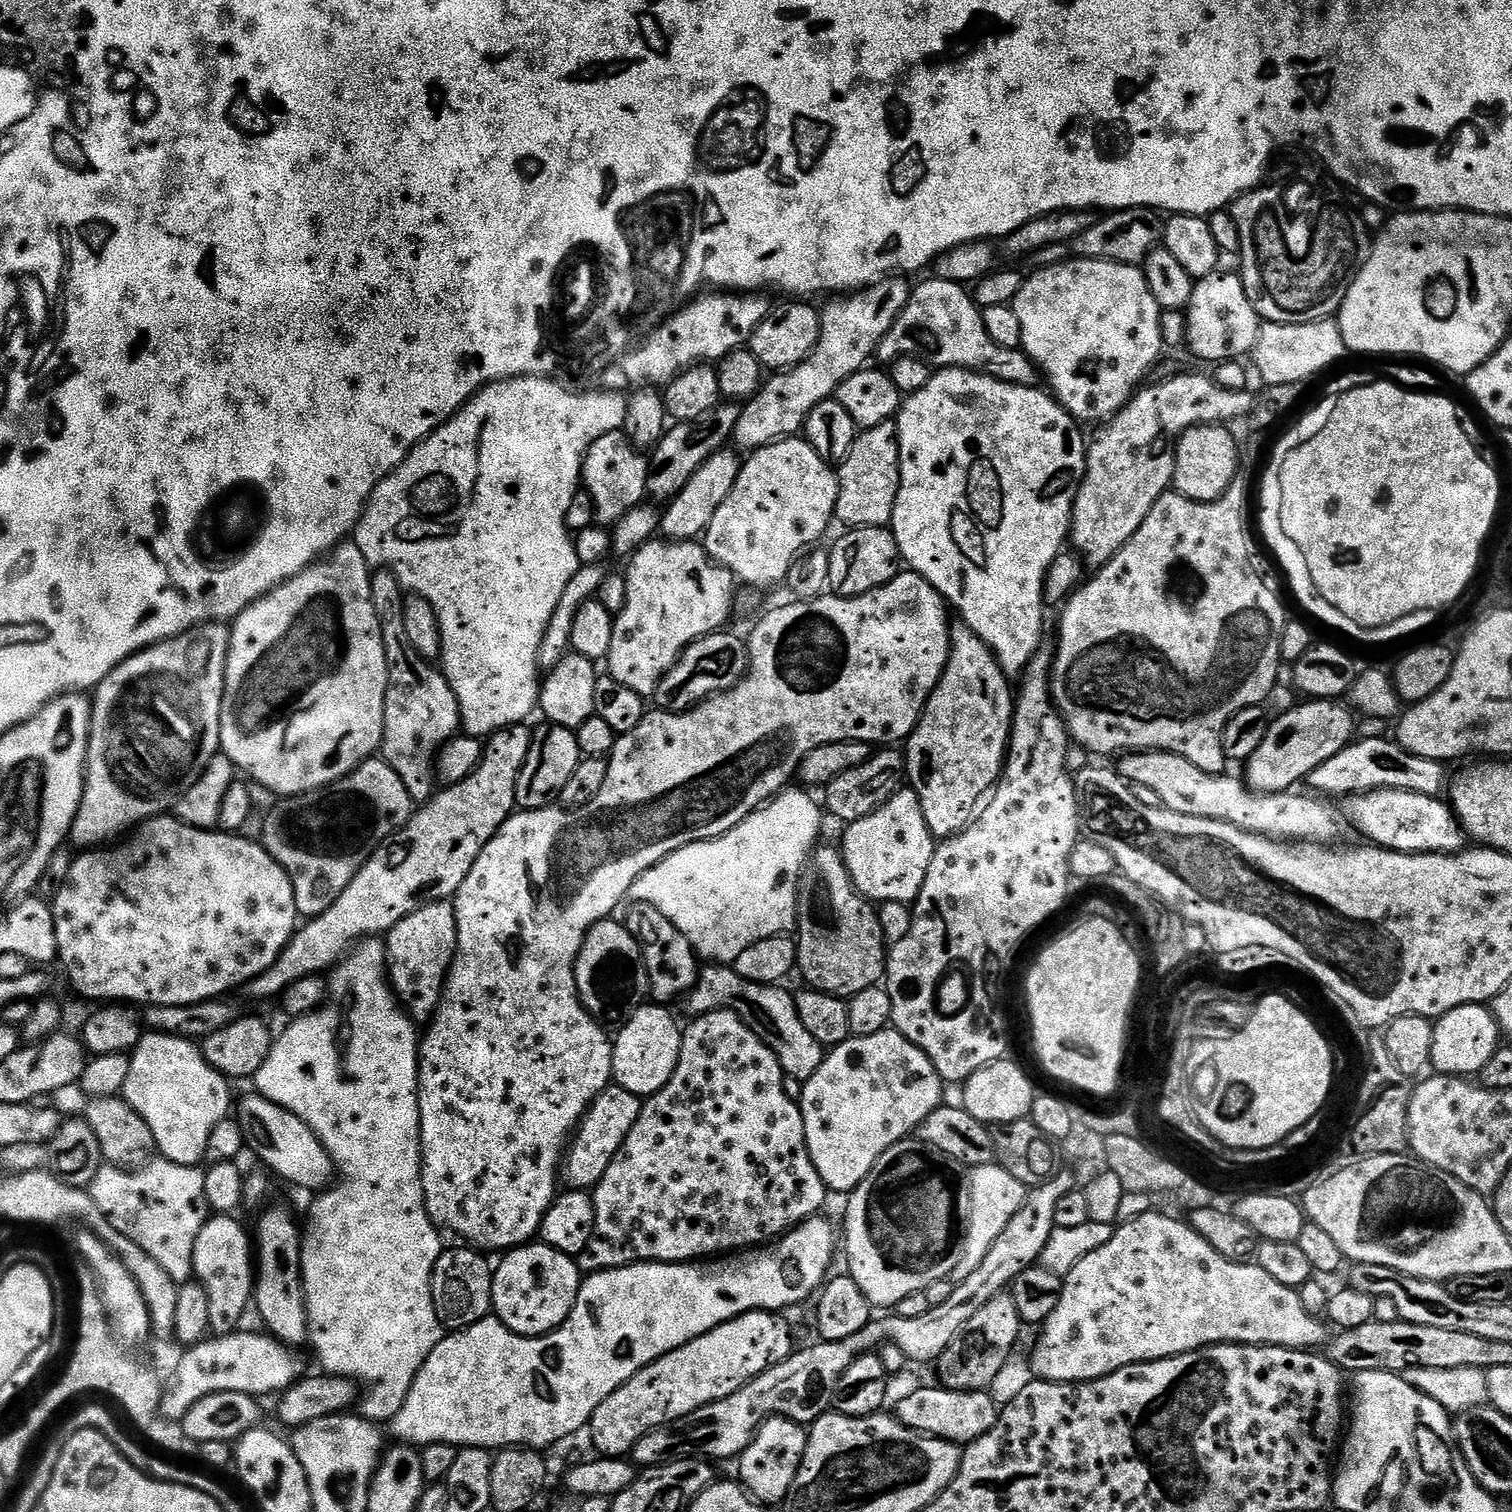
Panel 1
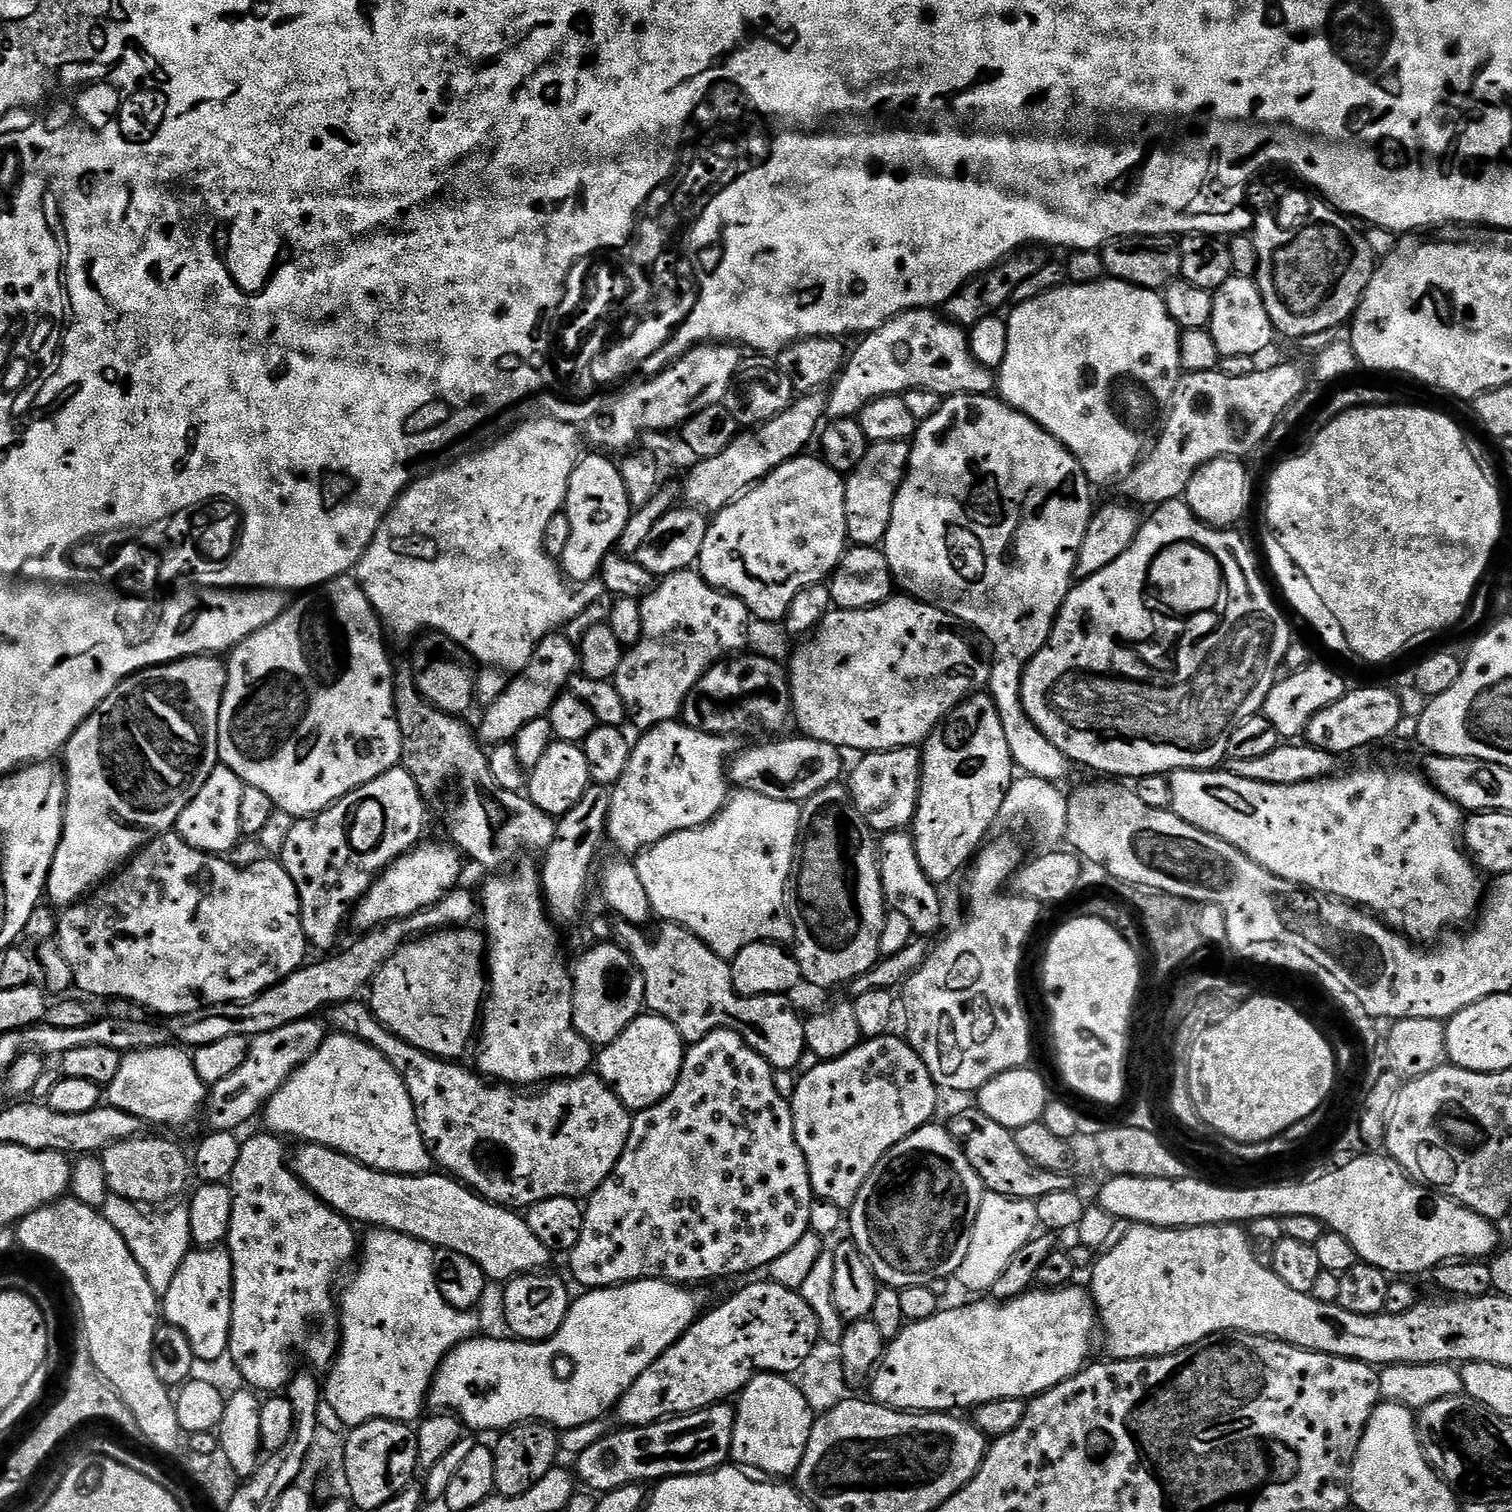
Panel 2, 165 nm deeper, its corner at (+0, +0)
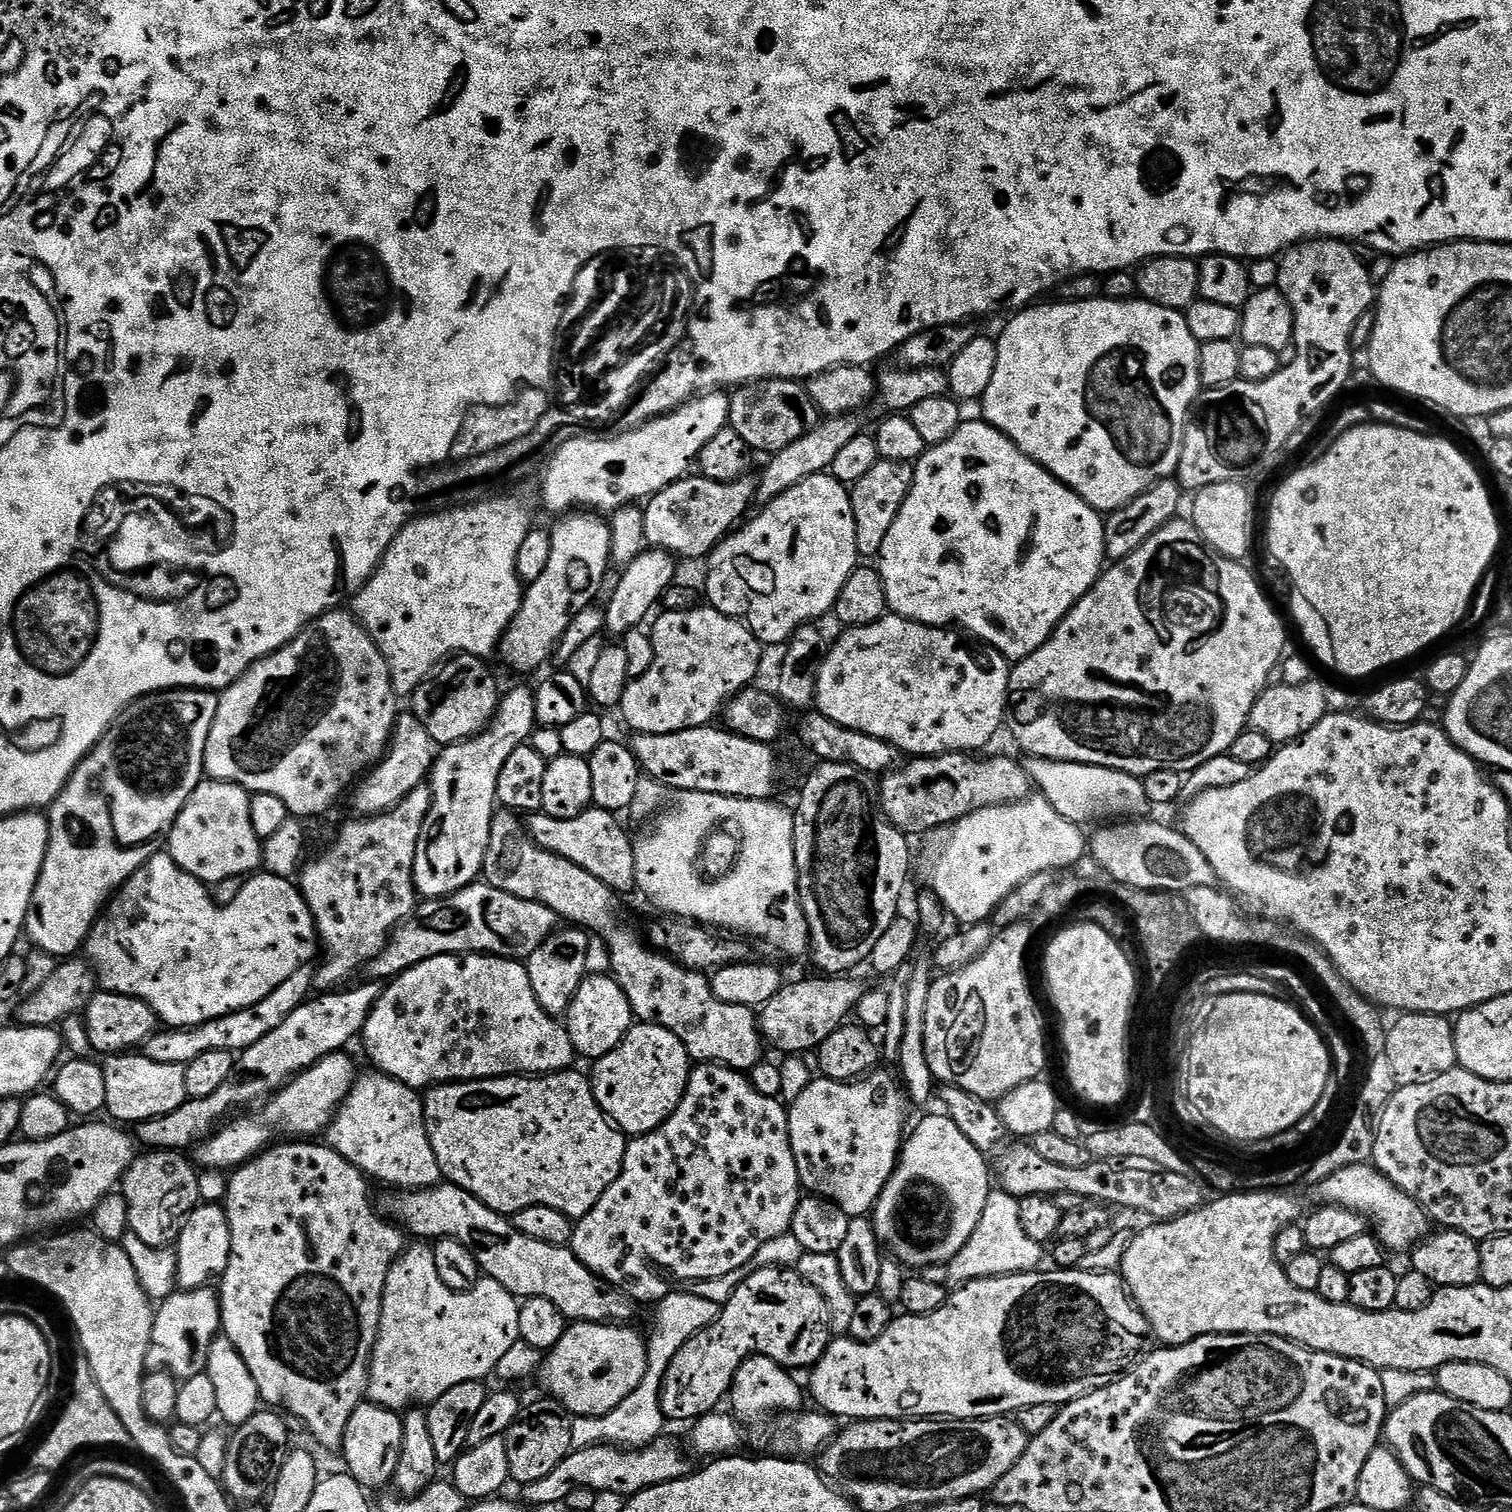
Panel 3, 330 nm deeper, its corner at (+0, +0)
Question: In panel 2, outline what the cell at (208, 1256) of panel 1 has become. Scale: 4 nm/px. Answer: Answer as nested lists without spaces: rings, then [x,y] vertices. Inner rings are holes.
[[[220,1246],[190,1251],[162,1297],[162,1316],[190,1338],[197,1361],[225,1359],[232,1325],[232,1255]]]

